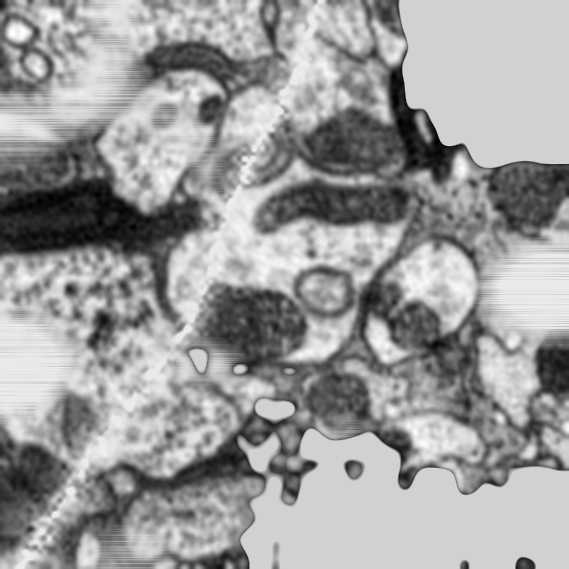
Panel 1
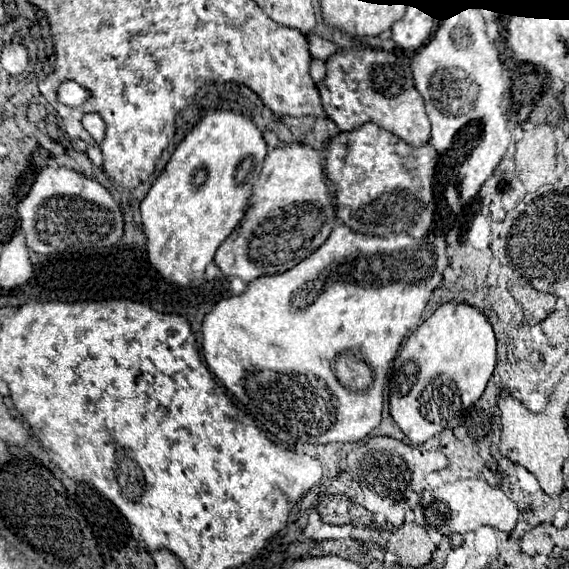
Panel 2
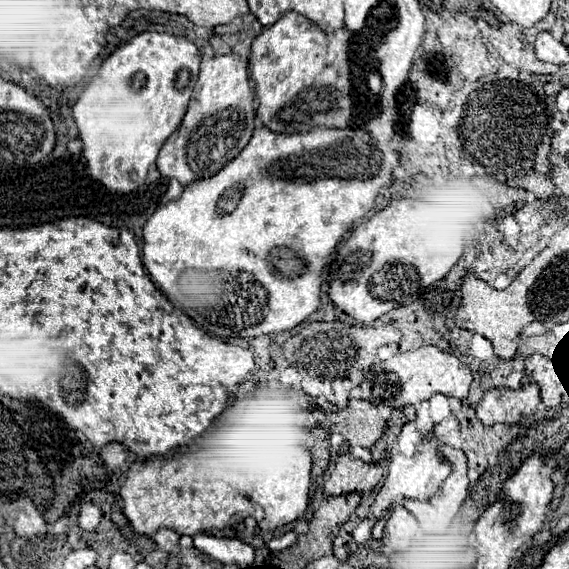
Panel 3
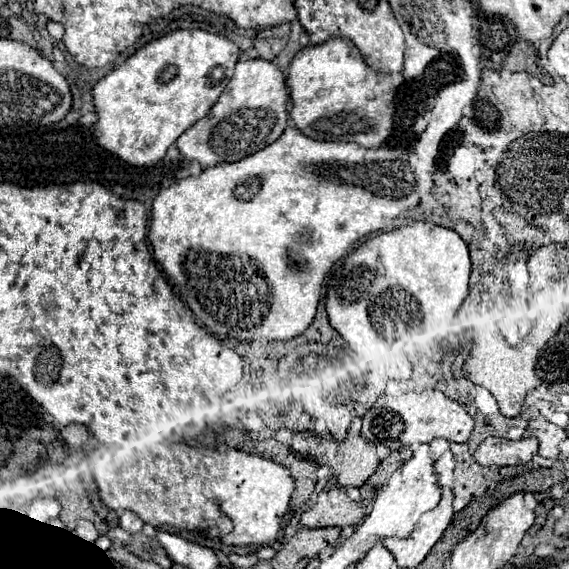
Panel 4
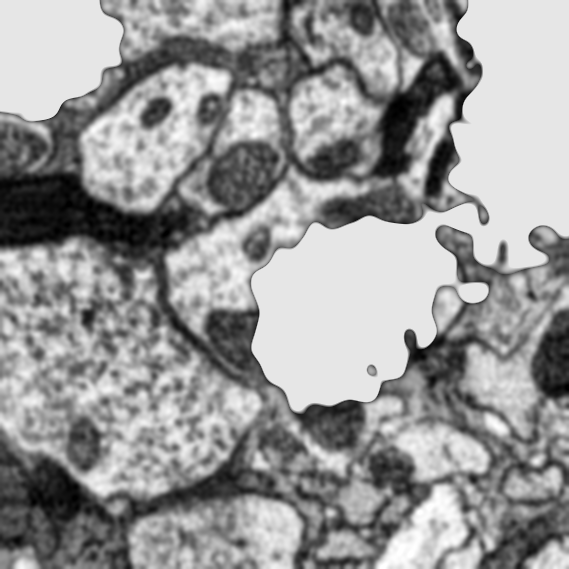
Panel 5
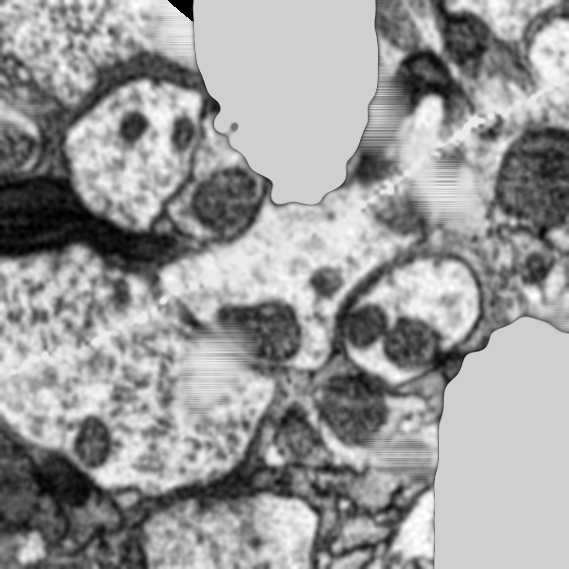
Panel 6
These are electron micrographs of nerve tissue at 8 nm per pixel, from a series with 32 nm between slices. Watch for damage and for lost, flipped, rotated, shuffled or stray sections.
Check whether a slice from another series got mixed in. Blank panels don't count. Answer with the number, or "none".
none

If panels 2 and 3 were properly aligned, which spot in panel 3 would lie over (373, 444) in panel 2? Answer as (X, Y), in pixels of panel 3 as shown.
(311, 329)

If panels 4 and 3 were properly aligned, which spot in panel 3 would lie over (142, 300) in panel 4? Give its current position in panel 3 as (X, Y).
(147, 316)

